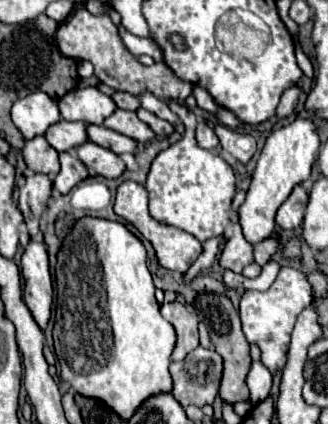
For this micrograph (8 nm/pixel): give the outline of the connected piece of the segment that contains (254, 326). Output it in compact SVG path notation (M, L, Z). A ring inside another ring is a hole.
M282 268L274 280L274 284L266 292L256 292L256 290L246 290L242 300L240 300L240 320L242 320L242 332L248 342L256 342L262 350L262 360L272 372L278 372L286 364L286 352L288 352L288 342L290 342L290 332L294 328L294 322L302 308L310 306L312 300L312 288L306 276L296 270L296 268ZM282 348L282 360L272 360L276 358L276 352Z

